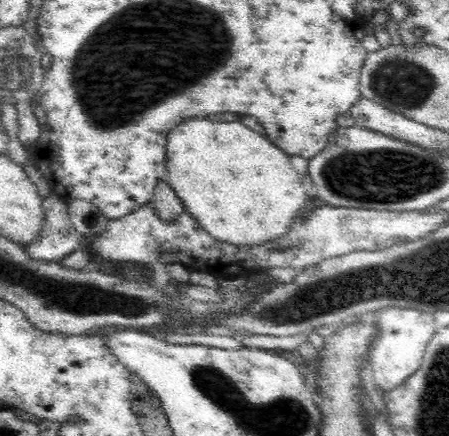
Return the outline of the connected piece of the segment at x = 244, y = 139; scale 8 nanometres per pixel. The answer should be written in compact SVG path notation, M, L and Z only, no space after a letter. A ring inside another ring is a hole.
M192 117L184 119L167 132L166 167L167 181L181 199L185 210L198 220L202 230L218 242L238 247L260 246L282 238L291 231L292 223L306 207L307 196L301 177L291 166L286 155L264 133L256 132L240 122L240 119L224 117Z

